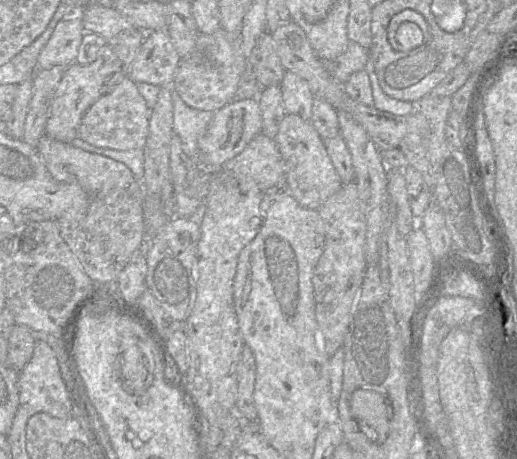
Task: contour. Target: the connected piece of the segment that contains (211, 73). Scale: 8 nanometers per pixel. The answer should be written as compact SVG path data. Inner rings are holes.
M222 29L213 34L199 33L193 51L181 58L171 88L191 108L215 112L232 102L242 78L245 76L245 58L238 35L229 35Z

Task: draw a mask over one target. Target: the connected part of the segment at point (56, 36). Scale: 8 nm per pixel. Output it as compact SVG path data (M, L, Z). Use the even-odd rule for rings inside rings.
M81 11L60 21L37 58L37 69L75 63L84 33Z

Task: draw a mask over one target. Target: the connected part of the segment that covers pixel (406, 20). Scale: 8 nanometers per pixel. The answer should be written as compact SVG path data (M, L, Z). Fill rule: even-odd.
M410 9L395 14L387 27L387 38L395 51L408 52L429 41L425 18Z

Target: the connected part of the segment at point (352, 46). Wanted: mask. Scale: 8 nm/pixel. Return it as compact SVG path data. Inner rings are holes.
M349 41L344 53L325 64L334 79L340 84L344 84L353 73L365 69L368 59L368 49L356 42Z

